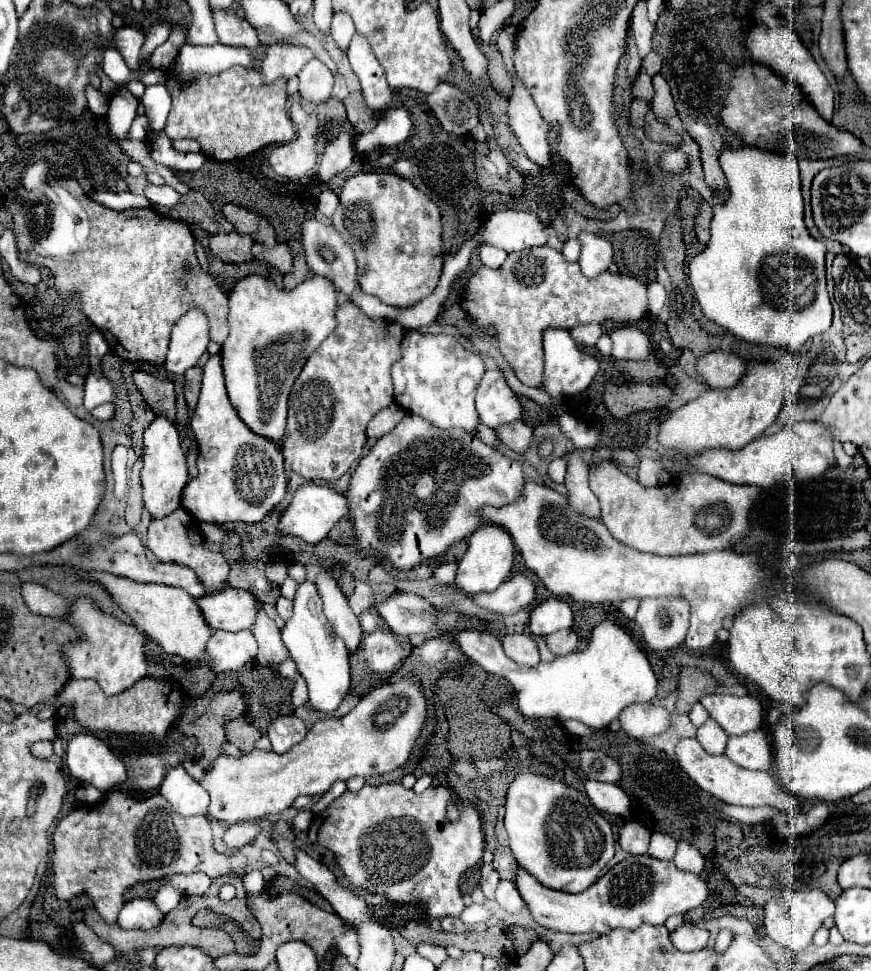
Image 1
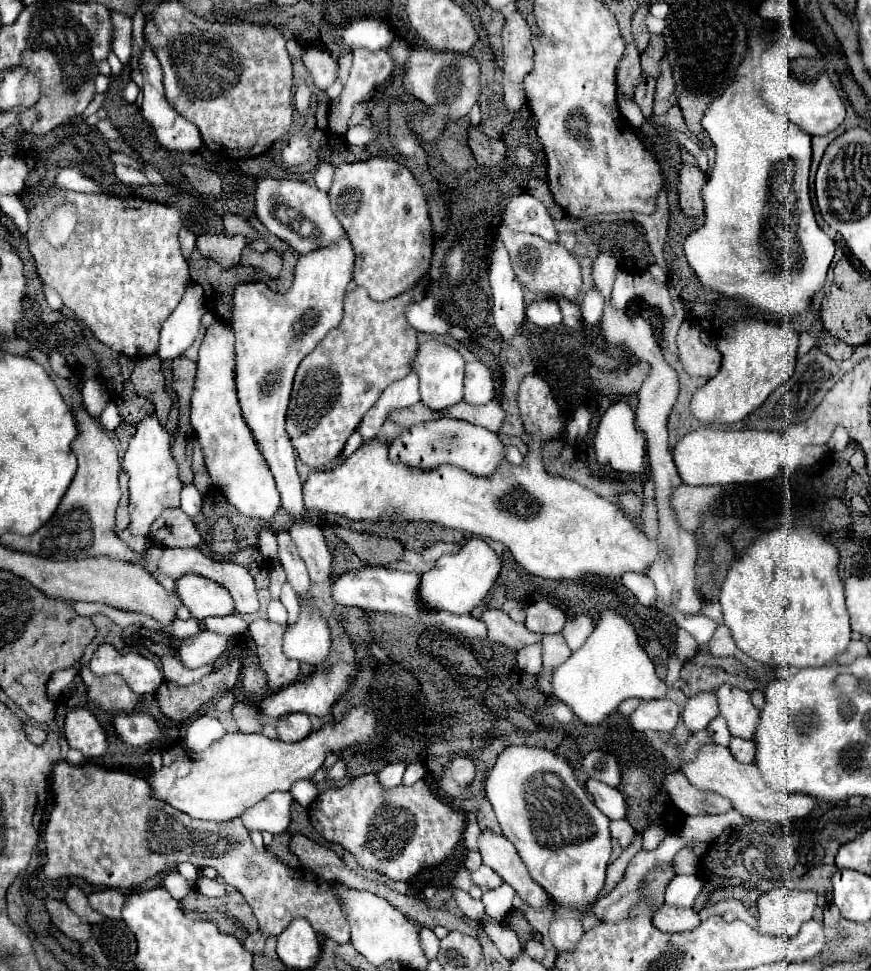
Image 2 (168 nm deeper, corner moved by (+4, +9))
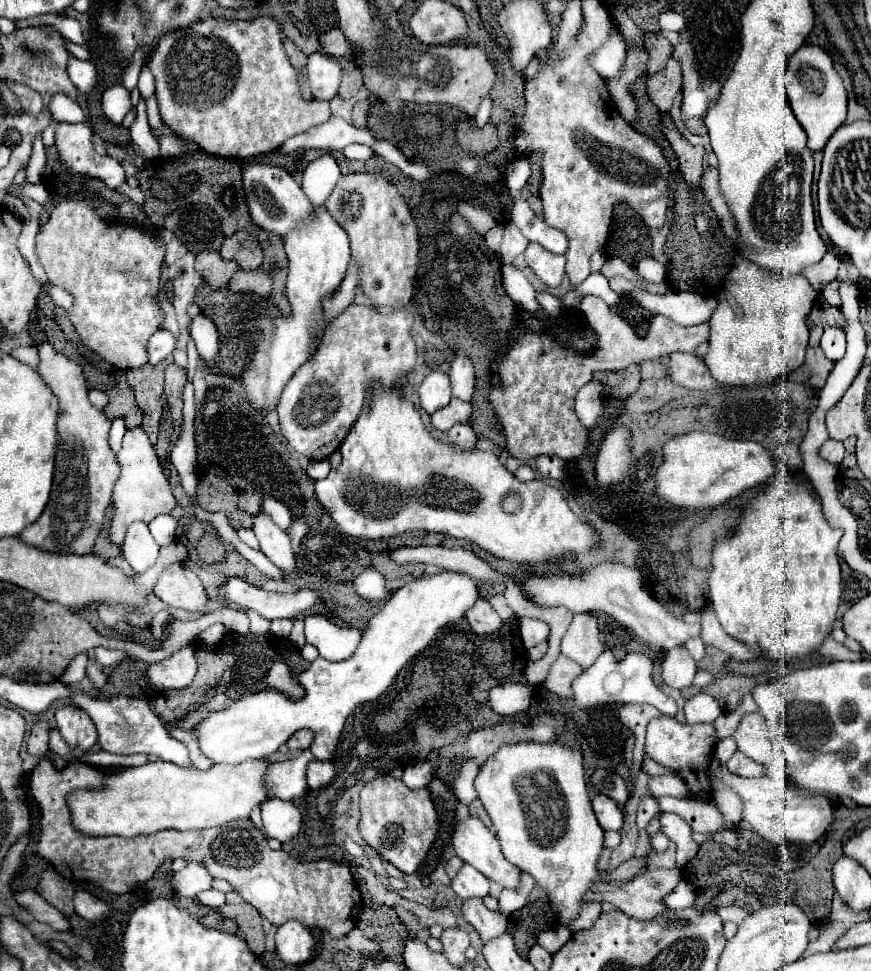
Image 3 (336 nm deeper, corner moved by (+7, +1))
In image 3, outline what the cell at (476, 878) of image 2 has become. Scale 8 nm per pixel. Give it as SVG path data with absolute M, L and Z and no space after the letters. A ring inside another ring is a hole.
M465 864L453 878L453 890L463 900L487 896L489 888L491 888L491 880L469 864Z

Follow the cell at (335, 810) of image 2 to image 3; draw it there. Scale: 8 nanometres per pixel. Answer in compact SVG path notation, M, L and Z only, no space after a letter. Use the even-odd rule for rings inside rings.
M389 774L377 776L361 790L359 812L361 838L397 870L401 870L403 874L413 874L429 854L439 830L437 812L427 788L409 790L401 780L393 780Z

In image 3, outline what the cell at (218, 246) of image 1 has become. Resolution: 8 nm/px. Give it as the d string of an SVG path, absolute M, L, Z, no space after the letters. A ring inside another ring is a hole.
M199 252L195 258L195 270L209 282L213 288L223 288L235 274L239 266L235 260L223 260L219 252Z

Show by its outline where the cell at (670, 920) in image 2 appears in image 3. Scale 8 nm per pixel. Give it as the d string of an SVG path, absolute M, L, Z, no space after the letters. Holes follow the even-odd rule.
M661 868L661 870L647 870L643 876L637 876L633 878L631 882L627 884L621 884L621 886L613 886L613 884L595 884L595 888L591 888L591 896L587 896L587 902L611 902L615 904L621 912L625 912L627 916L635 918L635 920L641 920L641 922L649 922L657 916L661 916L667 906L663 904L663 898L675 888L675 884L681 880L679 872L675 868Z

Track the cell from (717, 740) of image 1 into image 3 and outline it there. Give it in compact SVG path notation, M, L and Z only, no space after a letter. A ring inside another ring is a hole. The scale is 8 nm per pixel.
M723 738L723 740L719 740L719 742L715 744L715 756L719 758L721 764L725 764L735 750L737 750L737 748L735 748L735 742L733 742L731 738Z

